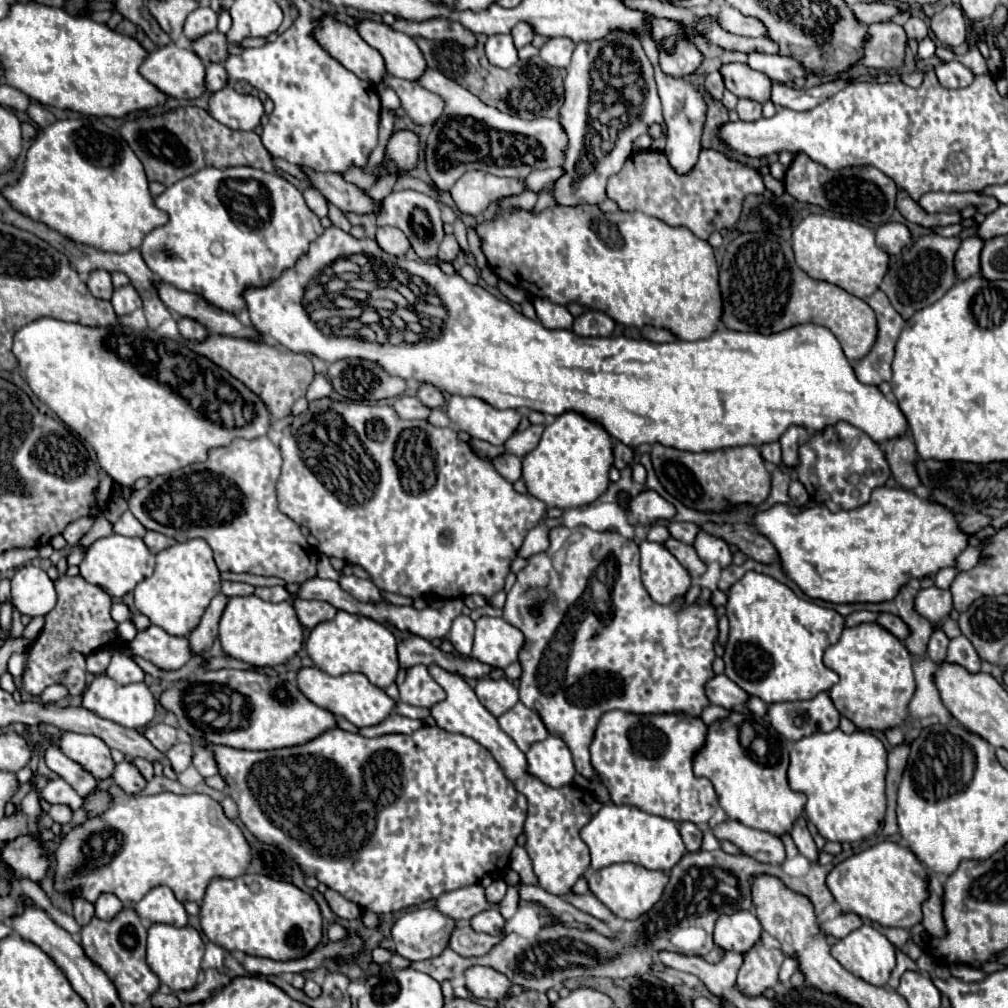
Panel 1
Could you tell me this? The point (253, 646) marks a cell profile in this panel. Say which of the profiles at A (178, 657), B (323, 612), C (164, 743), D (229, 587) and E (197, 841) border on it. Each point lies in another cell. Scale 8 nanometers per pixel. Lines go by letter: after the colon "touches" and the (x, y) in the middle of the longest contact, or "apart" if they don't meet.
A: apart
B: touches (298, 618)
C: apart
D: touches (240, 595)
E: apart

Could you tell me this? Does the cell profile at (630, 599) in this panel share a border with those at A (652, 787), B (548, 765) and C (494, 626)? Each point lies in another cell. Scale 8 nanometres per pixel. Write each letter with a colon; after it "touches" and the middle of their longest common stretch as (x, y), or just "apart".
A: touches (634, 714)
B: touches (568, 748)
C: touches (523, 643)

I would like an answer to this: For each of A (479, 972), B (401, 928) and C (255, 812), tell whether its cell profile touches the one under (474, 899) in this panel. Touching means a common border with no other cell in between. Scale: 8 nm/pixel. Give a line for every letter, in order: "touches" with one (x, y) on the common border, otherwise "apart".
A: apart
B: touches (443, 914)
C: touches (454, 889)

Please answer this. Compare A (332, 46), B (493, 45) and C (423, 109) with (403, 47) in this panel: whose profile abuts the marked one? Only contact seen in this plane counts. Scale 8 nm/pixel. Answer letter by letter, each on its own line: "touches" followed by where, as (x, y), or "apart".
A: touches (374, 48)
B: apart
C: touches (402, 78)

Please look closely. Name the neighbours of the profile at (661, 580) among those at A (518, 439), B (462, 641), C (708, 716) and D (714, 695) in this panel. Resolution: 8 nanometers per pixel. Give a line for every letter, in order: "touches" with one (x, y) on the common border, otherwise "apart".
A: apart
B: apart
C: apart
D: apart

